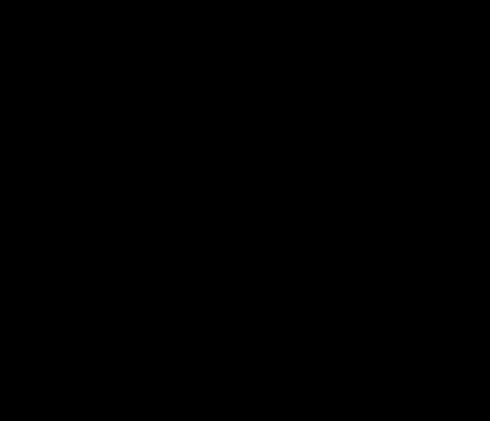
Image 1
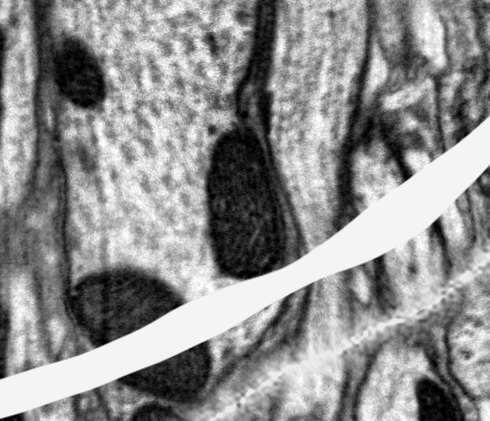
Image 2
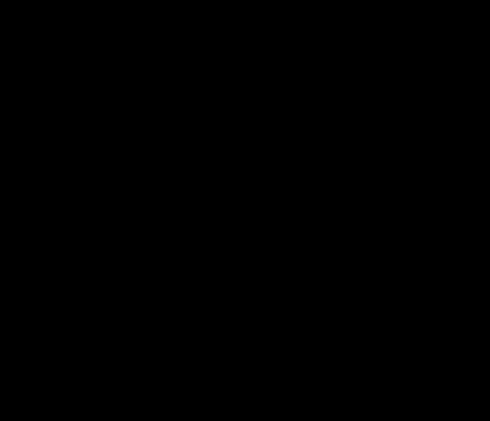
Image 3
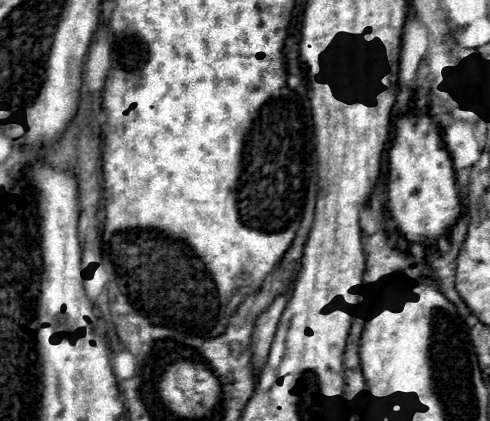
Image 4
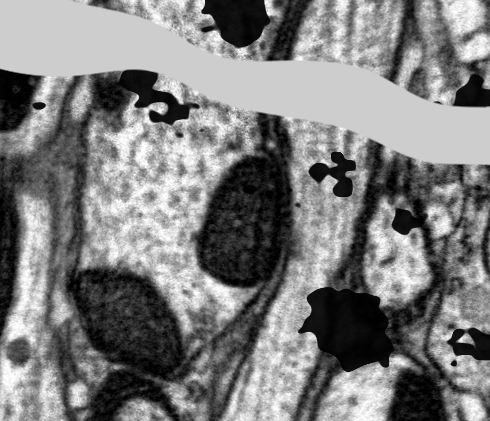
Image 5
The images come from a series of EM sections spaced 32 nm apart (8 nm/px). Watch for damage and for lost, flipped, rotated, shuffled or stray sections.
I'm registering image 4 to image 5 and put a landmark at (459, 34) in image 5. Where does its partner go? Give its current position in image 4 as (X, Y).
(459, 23)

